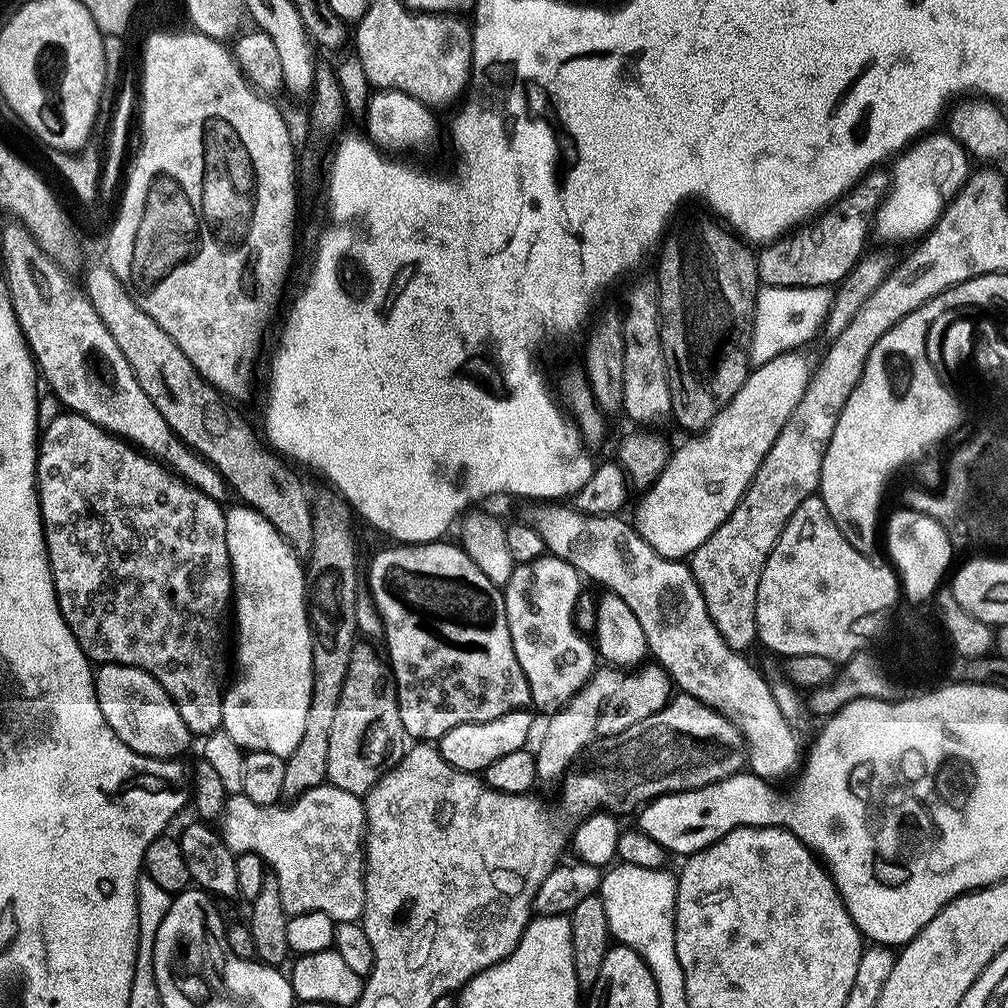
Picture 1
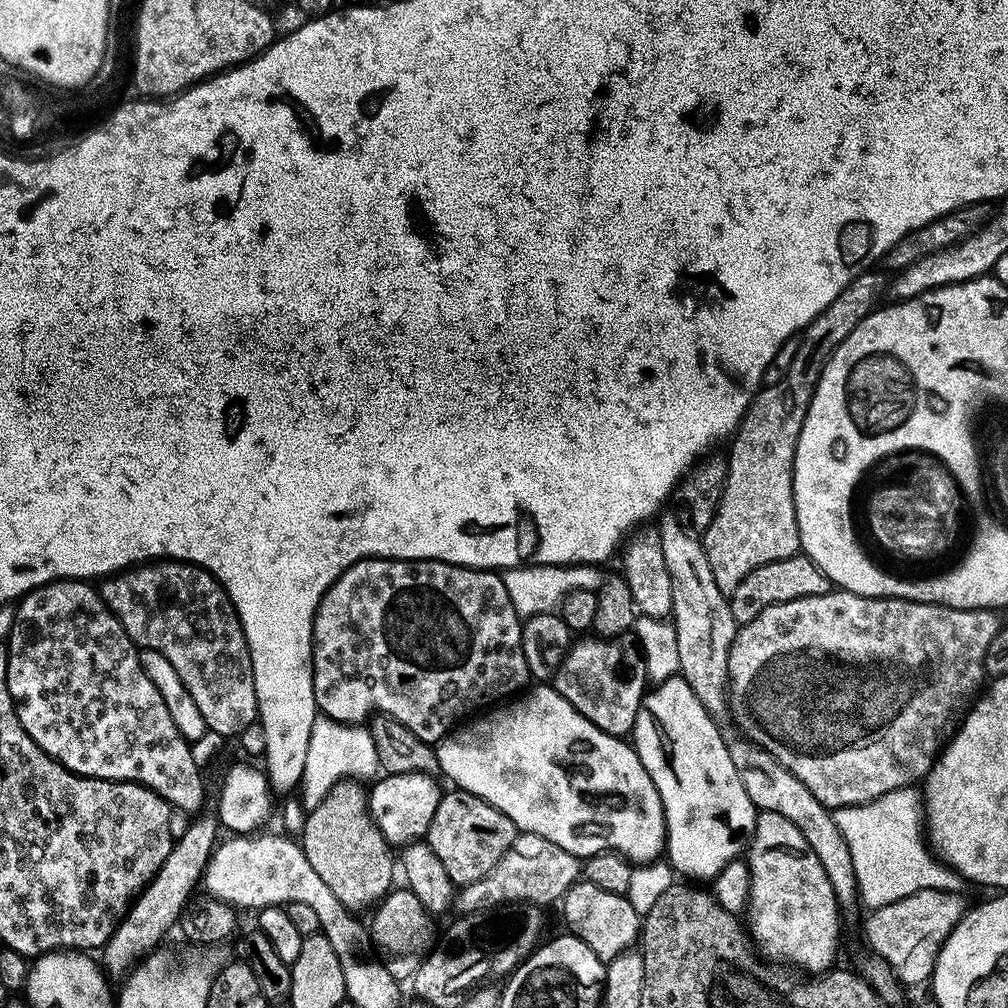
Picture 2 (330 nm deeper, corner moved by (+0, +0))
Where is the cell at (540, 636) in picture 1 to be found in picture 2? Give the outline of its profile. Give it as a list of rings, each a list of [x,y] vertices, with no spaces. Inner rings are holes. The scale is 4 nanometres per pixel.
[[[631,635],[619,637],[615,642],[608,638],[580,638],[562,662],[554,687],[570,706],[574,706],[574,710],[578,710],[578,714],[594,722],[598,730],[628,738],[635,733],[636,719],[644,707],[650,679],[644,654]]]

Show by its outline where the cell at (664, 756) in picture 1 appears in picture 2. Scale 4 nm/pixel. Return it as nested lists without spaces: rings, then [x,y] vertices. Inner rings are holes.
[[[843,590],[775,604],[762,610],[754,622],[743,625],[737,631],[736,641],[730,650],[728,671],[731,719],[736,719],[740,727],[739,735],[743,739],[769,752],[782,766],[786,766],[786,770],[790,770],[790,774],[794,774],[794,778],[798,778],[798,782],[802,782],[806,790],[810,790],[810,794],[814,794],[814,798],[818,798],[818,802],[822,802],[822,806],[829,810],[862,806],[886,794],[919,785],[927,781],[932,767],[940,759],[940,753],[952,743],[952,737],[959,732],[964,717],[971,712],[985,687],[986,650],[990,650],[990,642],[994,642],[1002,627],[1002,621],[996,616],[999,615],[987,608],[948,608],[944,604],[919,604],[913,600],[871,600]]]

